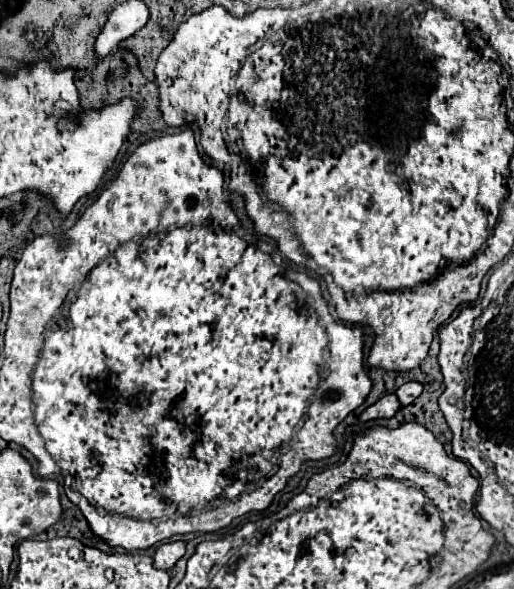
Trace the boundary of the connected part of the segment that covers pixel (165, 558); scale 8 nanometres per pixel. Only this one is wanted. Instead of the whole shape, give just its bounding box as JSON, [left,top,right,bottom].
[153,541,185,571]

